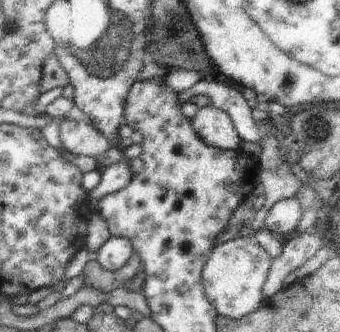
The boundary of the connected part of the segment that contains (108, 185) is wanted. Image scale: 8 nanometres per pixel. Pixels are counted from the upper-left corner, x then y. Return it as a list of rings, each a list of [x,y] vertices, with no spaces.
[[[119,161],[111,164],[102,174],[101,181],[95,189],[89,193],[89,207],[92,212],[97,208],[100,199],[110,193],[119,192],[130,185],[134,174],[127,161]]]

